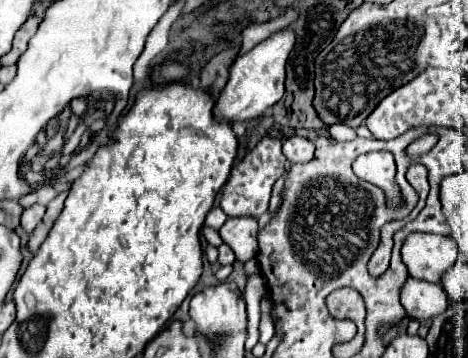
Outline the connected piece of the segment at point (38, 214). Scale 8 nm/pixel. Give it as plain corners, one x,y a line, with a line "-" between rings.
31,205
31,207
27,207
25,211
23,211
23,215
21,215
21,227
27,231
27,233
31,233
37,225
39,225
39,221
43,219
43,215
45,215
45,205

